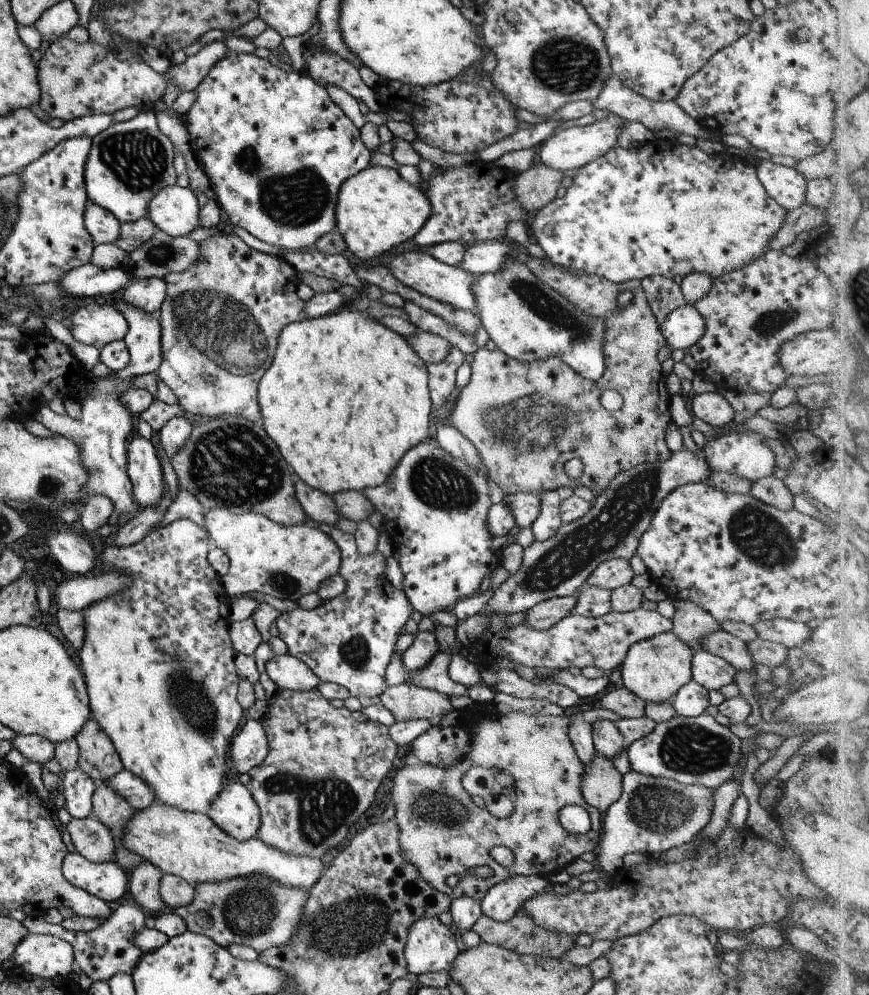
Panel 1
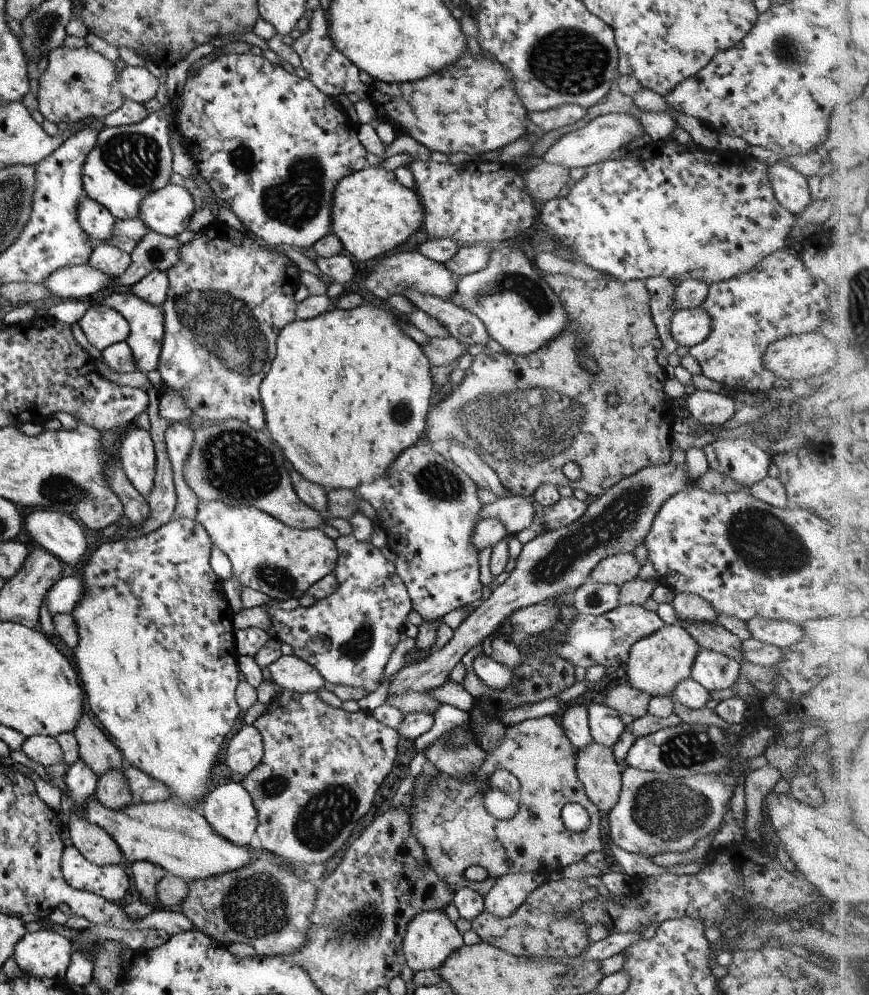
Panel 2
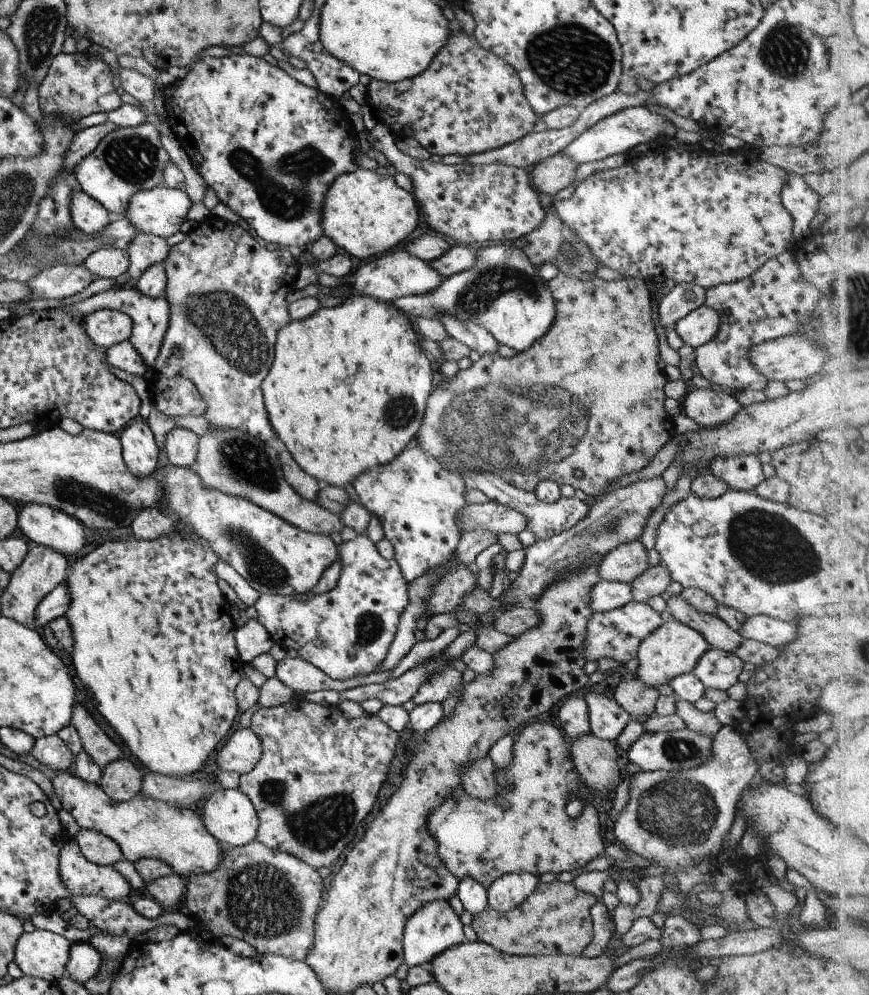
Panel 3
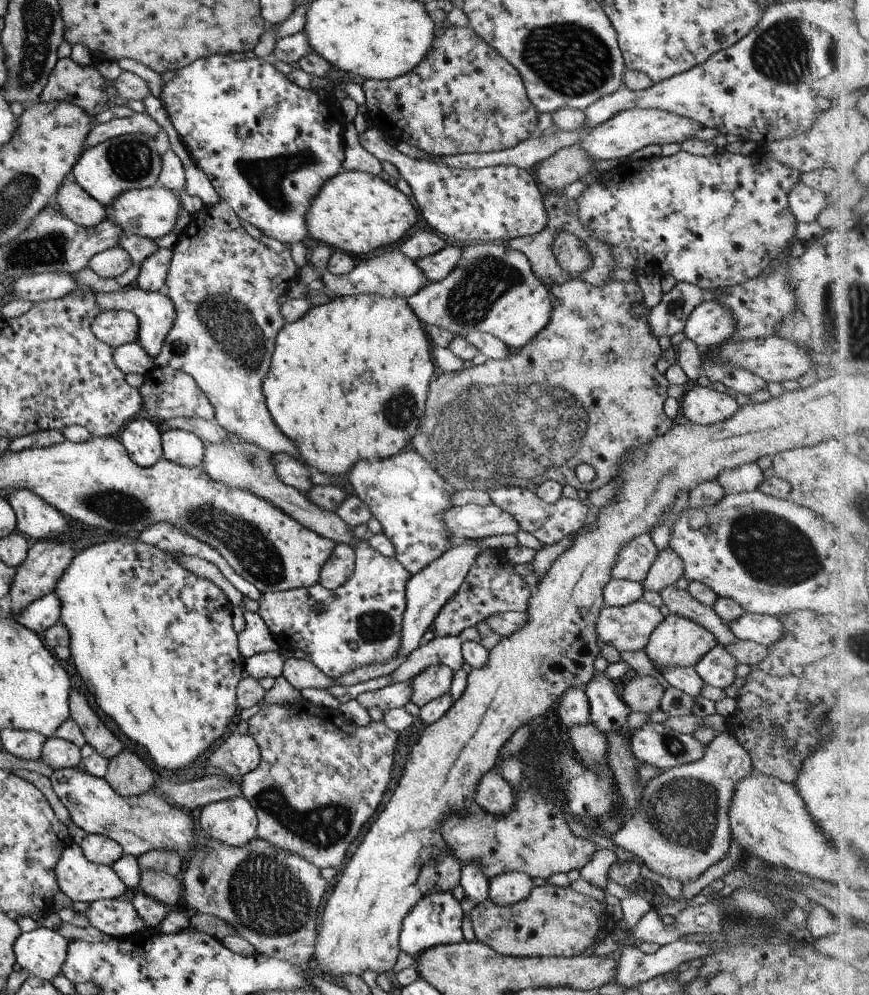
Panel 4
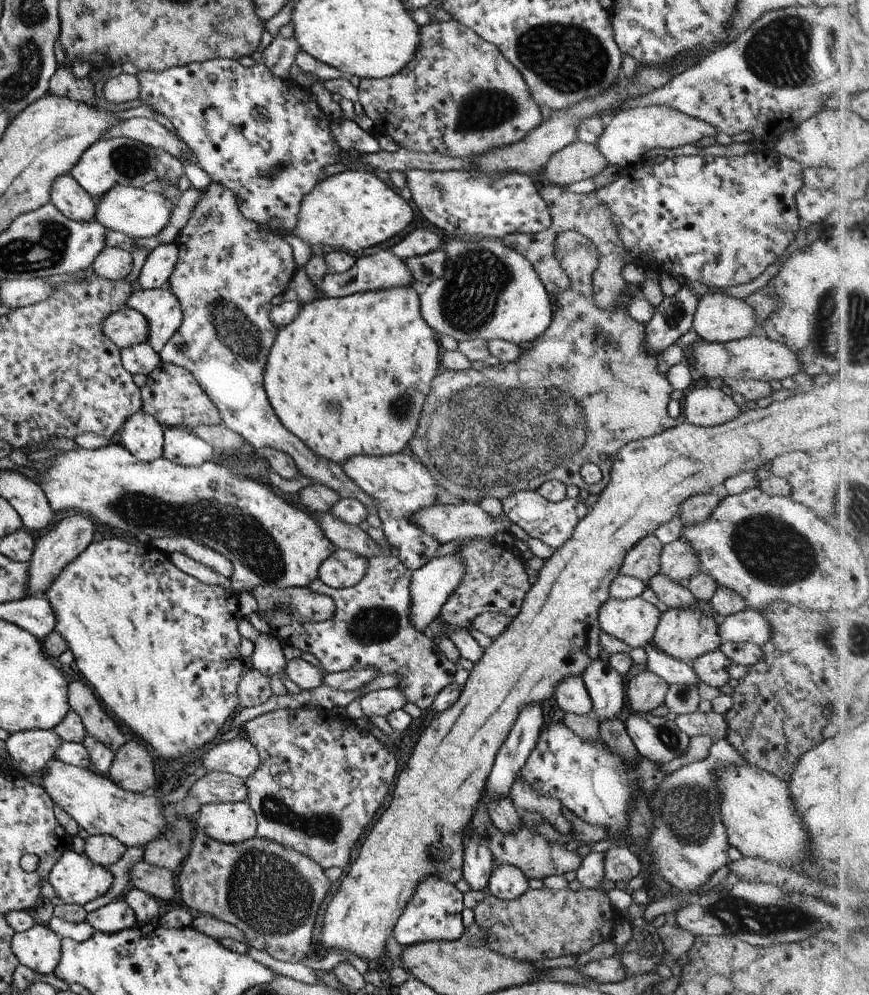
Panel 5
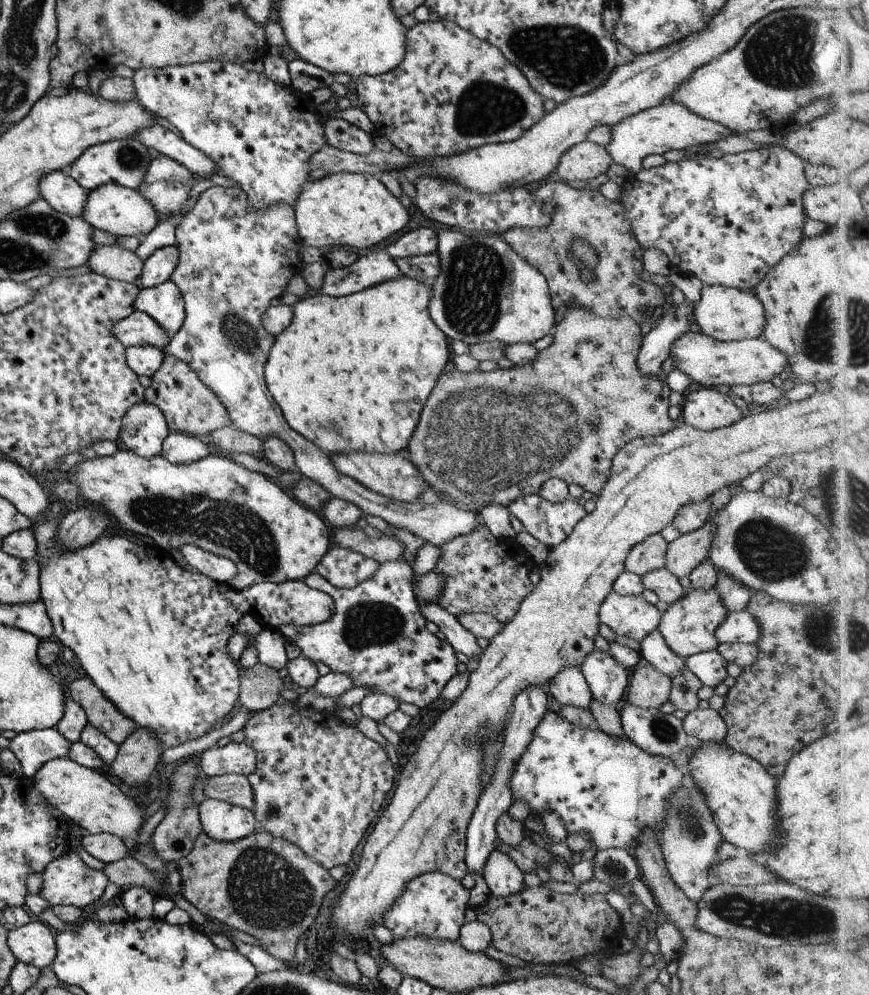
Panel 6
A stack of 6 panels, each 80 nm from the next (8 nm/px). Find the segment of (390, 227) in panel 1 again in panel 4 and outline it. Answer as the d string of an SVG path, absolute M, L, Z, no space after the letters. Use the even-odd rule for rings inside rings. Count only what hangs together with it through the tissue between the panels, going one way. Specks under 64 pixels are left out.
M362 171L339 172L329 178L304 216L309 238L352 257L365 256L371 250L395 244L416 220L415 208L395 185Z

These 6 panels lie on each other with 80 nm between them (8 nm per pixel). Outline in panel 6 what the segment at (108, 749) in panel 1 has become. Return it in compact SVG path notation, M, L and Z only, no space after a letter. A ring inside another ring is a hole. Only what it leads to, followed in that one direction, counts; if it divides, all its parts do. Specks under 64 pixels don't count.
M81 676L69 682L67 692L69 698L83 710L87 724L107 736L113 744L119 746L137 728L129 718L119 714L113 704L109 704L109 700L97 690L97 686L93 686L93 682L89 682L89 678Z

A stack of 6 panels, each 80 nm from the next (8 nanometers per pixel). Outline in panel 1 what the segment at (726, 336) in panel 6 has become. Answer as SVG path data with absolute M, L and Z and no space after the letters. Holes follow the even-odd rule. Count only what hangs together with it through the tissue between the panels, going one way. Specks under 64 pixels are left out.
M683 305L673 310L658 327L671 349L689 349L703 337L704 332L703 318L692 305Z

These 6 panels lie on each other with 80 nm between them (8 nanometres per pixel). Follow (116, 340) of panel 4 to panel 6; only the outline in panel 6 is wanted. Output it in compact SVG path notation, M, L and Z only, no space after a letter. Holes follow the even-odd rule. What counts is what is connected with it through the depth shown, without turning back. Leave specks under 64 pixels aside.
M137 309L126 319L117 321L113 325L112 333L124 347L151 345L163 350L170 339L148 314Z

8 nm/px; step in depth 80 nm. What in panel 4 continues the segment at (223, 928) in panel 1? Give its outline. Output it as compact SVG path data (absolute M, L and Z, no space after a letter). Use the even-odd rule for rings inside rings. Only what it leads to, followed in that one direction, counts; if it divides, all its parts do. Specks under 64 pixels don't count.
M199 833L197 846L199 850L193 854L188 863L184 864L179 876L185 905L194 913L221 918L221 921L233 928L235 935L253 946L256 954L287 960L291 964L309 963L316 940L317 908L328 883L322 877L321 870L306 862L301 856L273 848L259 838L241 847L233 847Z

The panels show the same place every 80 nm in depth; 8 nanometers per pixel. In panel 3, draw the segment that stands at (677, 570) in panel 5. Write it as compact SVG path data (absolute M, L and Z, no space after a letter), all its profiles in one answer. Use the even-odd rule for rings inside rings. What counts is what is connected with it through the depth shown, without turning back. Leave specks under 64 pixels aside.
M651 566L629 583L631 586L631 601L646 602L649 598L660 596L671 582L667 568Z

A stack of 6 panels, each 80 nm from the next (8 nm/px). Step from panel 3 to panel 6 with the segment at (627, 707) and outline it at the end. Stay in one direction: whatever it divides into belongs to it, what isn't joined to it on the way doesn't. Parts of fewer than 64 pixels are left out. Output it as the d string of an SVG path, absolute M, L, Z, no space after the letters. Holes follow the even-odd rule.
M653 666L634 670L627 686L627 703L637 708L659 708L668 702L670 678L659 674Z

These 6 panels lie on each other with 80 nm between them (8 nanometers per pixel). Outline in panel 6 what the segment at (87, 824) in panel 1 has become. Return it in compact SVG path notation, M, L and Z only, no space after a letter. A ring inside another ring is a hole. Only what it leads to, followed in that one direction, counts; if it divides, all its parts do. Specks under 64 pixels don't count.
M108 833L85 836L80 846L89 856L106 865L123 859L128 852L126 842Z

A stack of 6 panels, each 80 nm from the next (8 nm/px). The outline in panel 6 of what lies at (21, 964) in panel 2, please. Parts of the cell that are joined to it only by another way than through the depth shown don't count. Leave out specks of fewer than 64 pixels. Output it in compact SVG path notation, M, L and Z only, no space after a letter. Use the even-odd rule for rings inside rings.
M37 917L8 931L6 943L17 961L33 965L39 970L53 962L56 951L53 934L46 923Z

